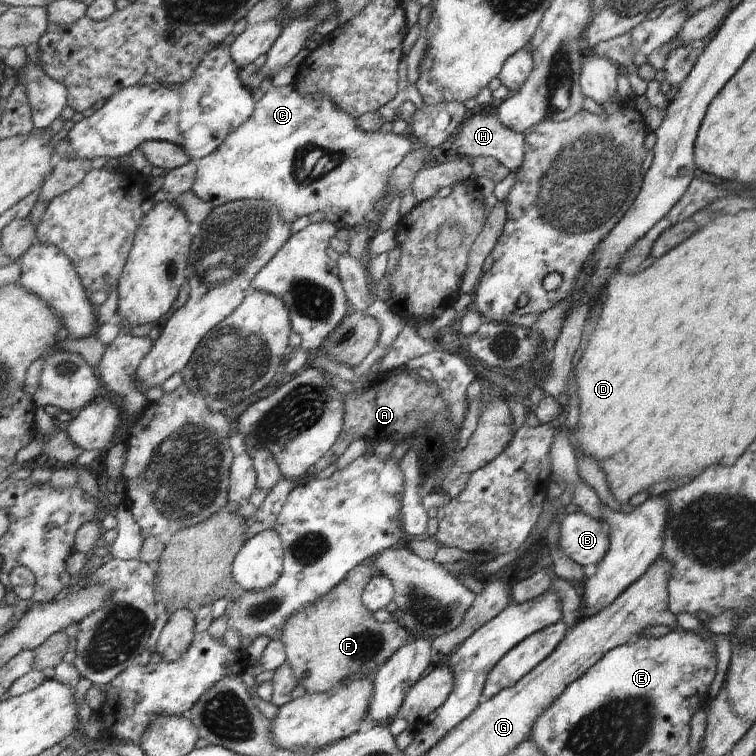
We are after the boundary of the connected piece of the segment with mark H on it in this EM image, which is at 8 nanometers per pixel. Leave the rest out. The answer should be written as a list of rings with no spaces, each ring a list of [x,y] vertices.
[[[476,113],[468,121],[465,121],[455,136],[454,145],[460,157],[467,159],[474,157],[495,157],[504,165],[507,165],[512,172],[524,163],[526,153],[526,138],[523,133],[507,128],[495,115]]]

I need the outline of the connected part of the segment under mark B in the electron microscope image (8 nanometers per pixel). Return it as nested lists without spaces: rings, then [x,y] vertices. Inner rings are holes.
[[[577,512],[561,516],[560,547],[581,566],[598,565],[610,551],[611,527],[607,521]]]

